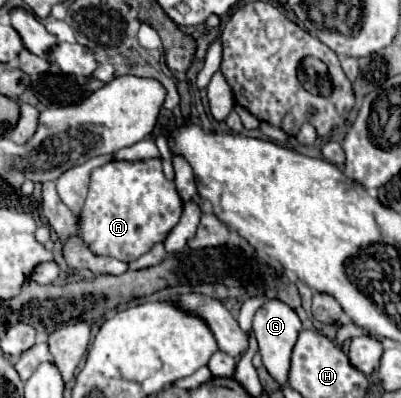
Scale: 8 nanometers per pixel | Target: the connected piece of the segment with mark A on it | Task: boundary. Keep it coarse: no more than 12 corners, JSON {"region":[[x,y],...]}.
{"region":[[161,160],[91,174],[75,218],[43,184],[43,216],[65,242],[133,262],[163,242],[183,202]]}

